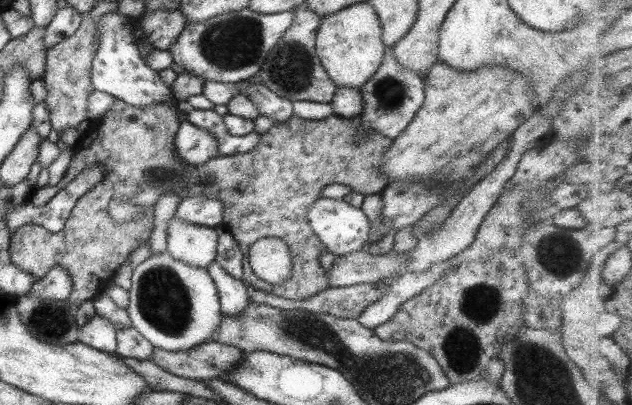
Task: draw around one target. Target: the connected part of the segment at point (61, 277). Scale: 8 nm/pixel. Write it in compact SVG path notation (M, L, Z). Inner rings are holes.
M60 265L52 266L42 278L42 281L30 288L28 297L41 297L66 301L72 289L72 280L66 270Z

